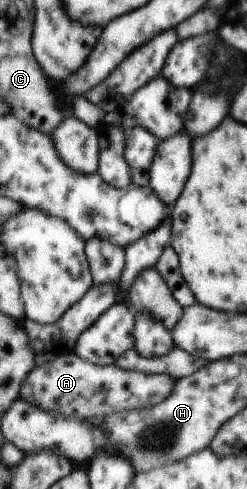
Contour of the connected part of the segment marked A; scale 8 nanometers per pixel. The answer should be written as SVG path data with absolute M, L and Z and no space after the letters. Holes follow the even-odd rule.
M73 352L58 355L52 361L35 365L22 382L18 398L38 405L44 411L59 412L63 416L77 414L81 418L89 418L91 414L93 418L99 418L112 413L155 406L171 394L176 380L168 374L131 371L121 362L113 365L96 365L83 360ZM69 406L73 410L69 410Z

